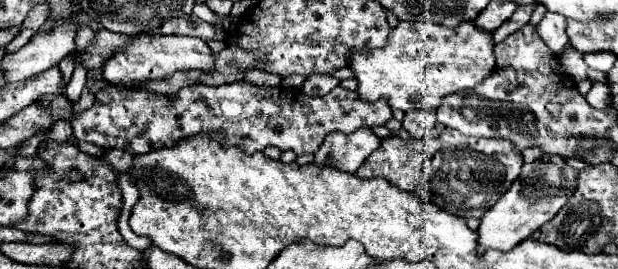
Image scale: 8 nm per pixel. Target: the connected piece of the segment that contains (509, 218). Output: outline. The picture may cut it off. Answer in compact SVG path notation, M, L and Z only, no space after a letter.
M558 156L542 158L536 164L524 164L520 178L508 188L508 192L482 216L478 228L478 252L488 250L512 250L522 240L530 238L538 228L550 222L558 210L568 202L576 188L576 172L564 164Z

